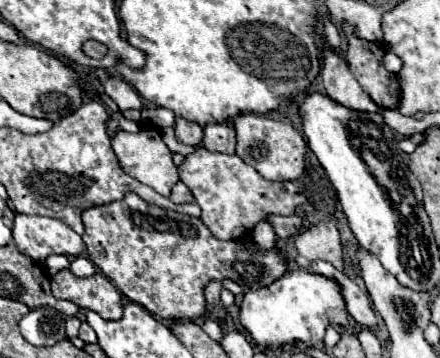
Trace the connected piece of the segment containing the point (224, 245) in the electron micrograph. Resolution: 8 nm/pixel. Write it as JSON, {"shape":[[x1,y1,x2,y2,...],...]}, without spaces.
{"shape":[[127,192,121,200,81,212,87,258,127,296,163,320,197,320,205,316,203,288,211,280,231,278,243,290,257,290,287,272,283,252,265,250,255,242,241,246,235,240,217,240,199,218,181,216,147,204]]}

